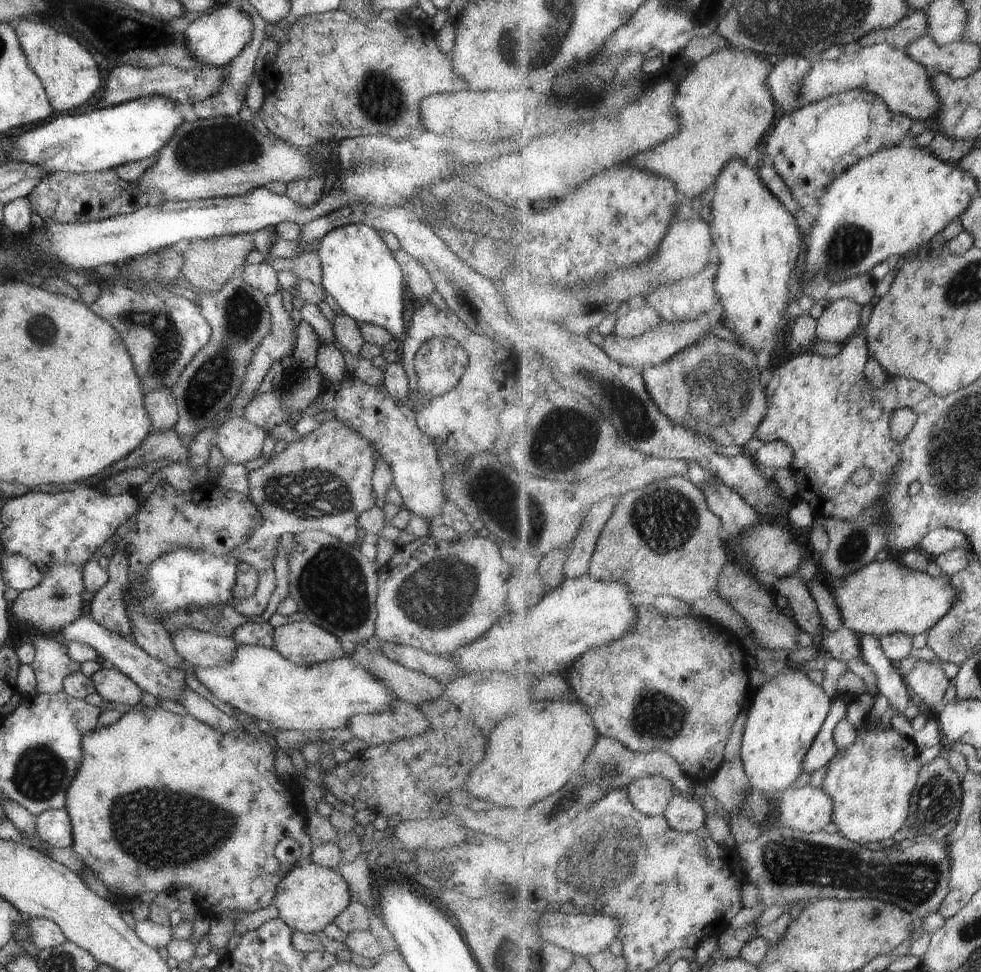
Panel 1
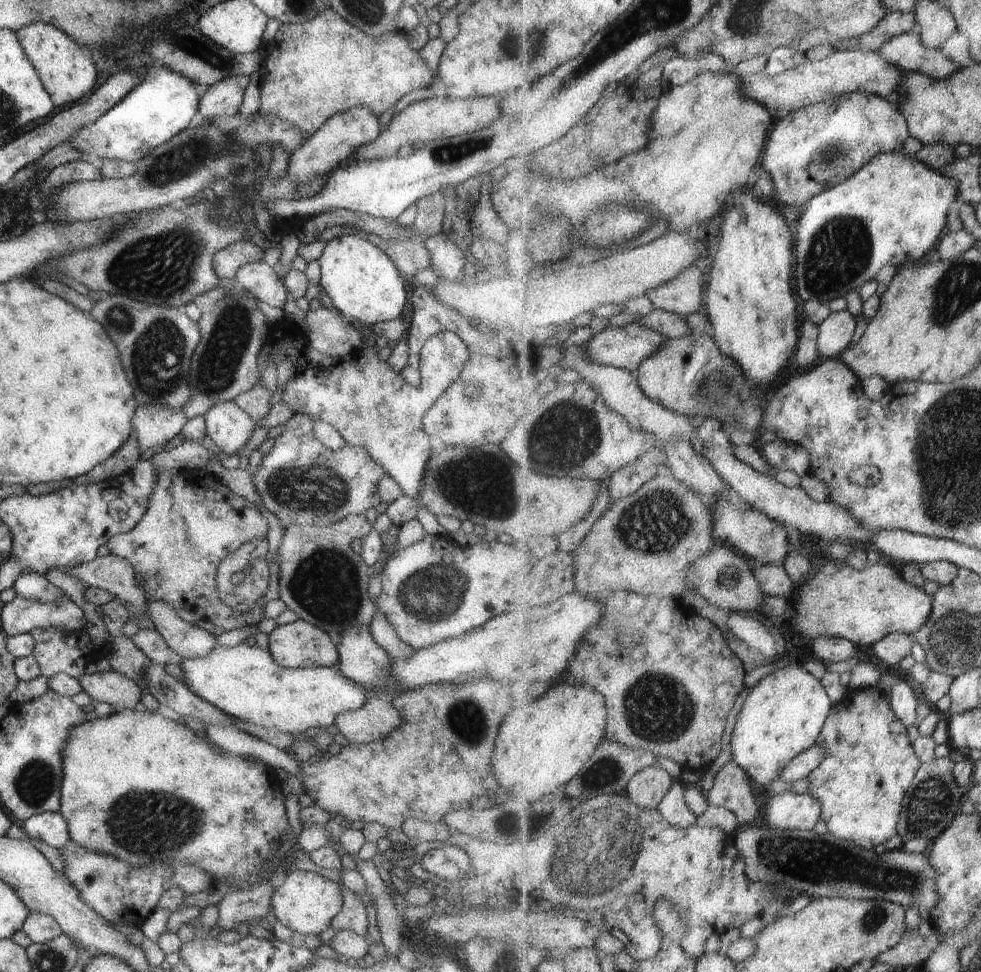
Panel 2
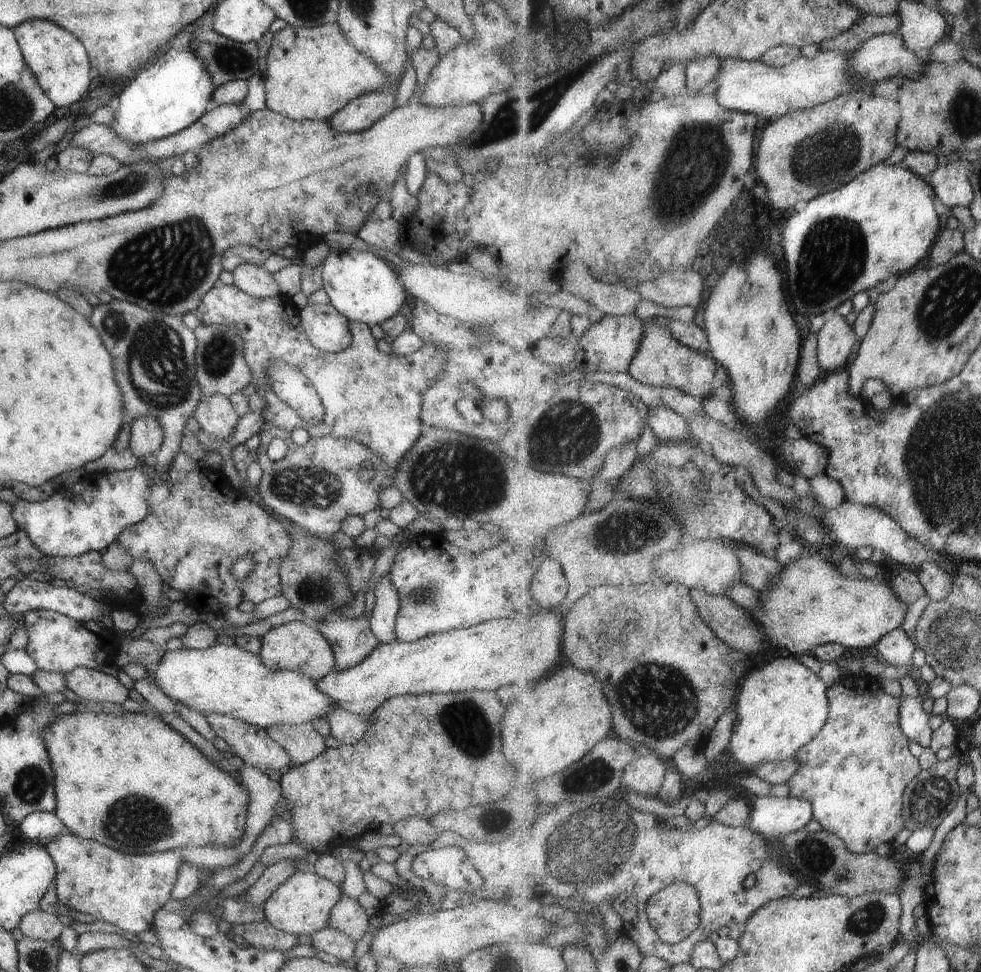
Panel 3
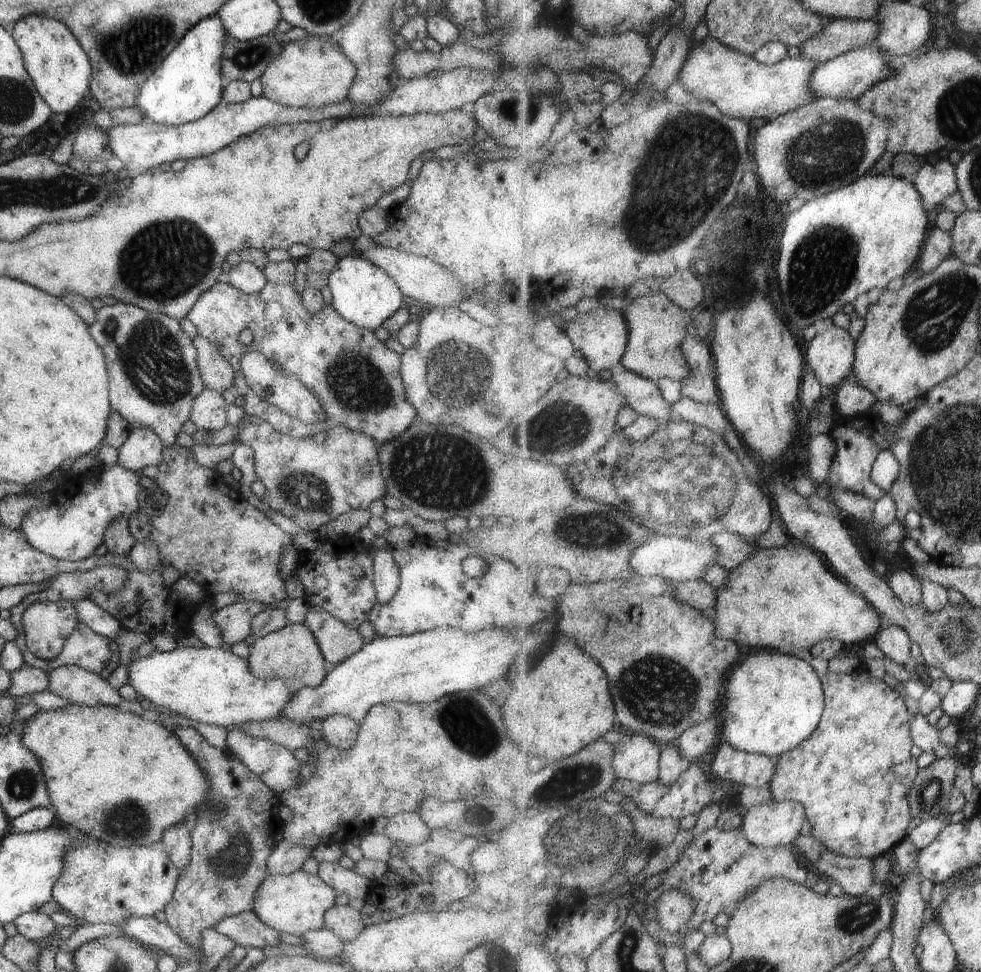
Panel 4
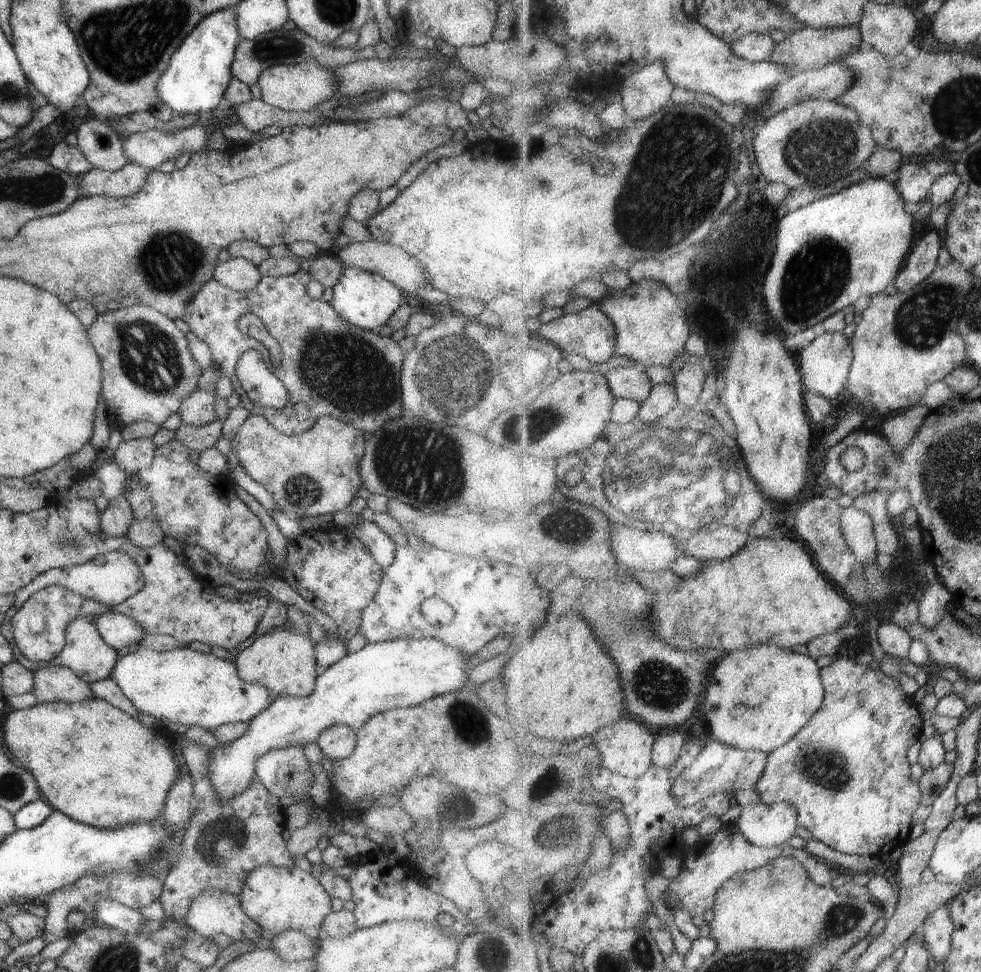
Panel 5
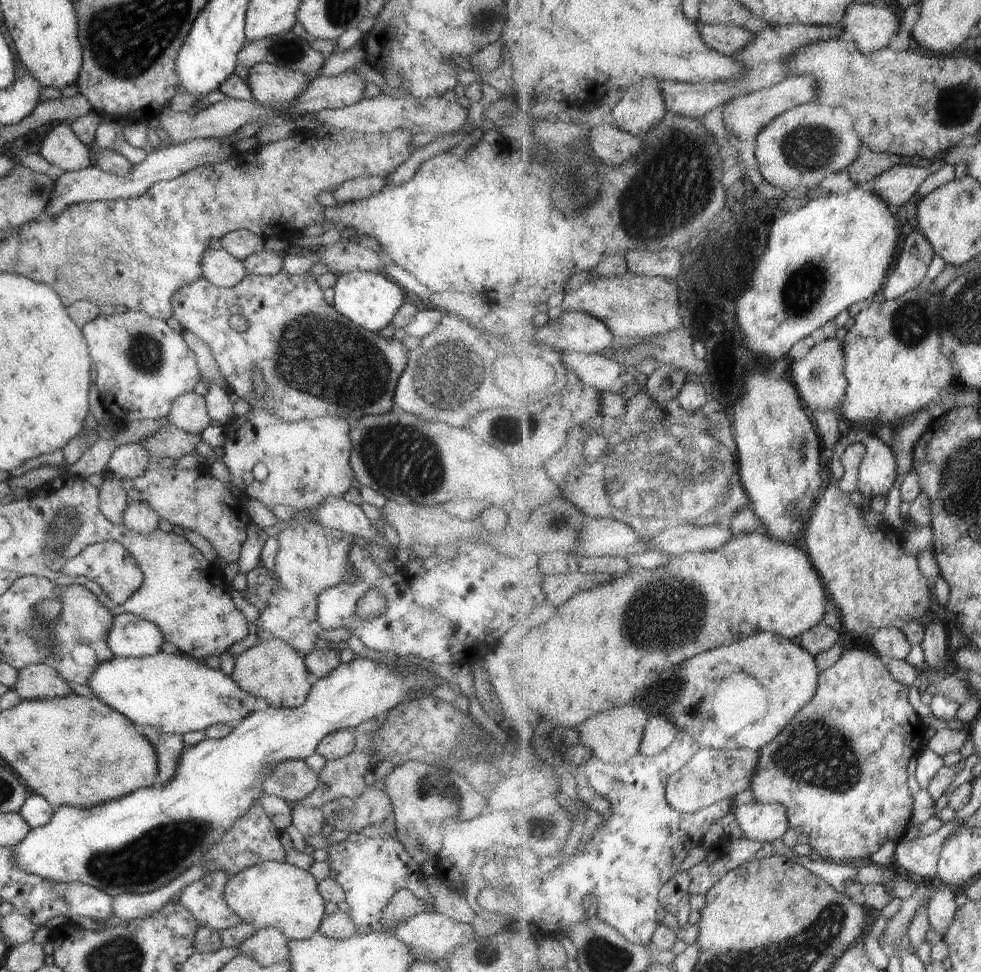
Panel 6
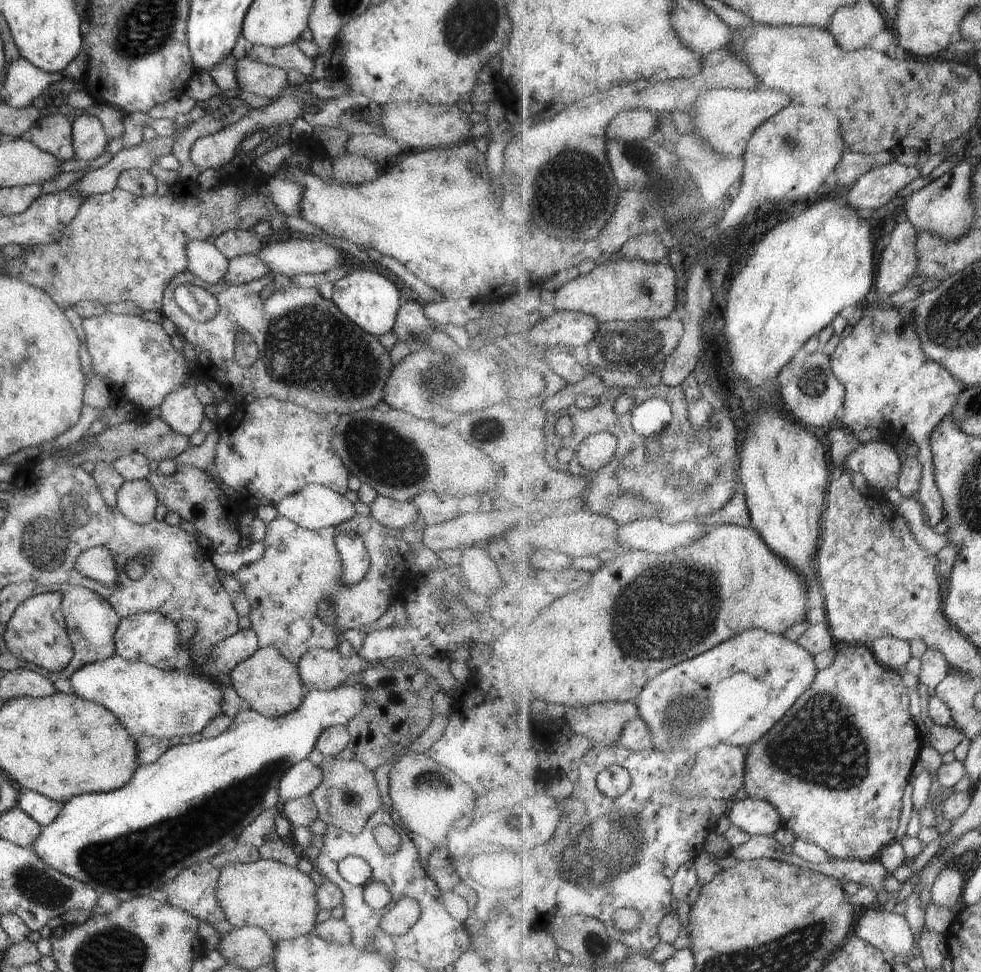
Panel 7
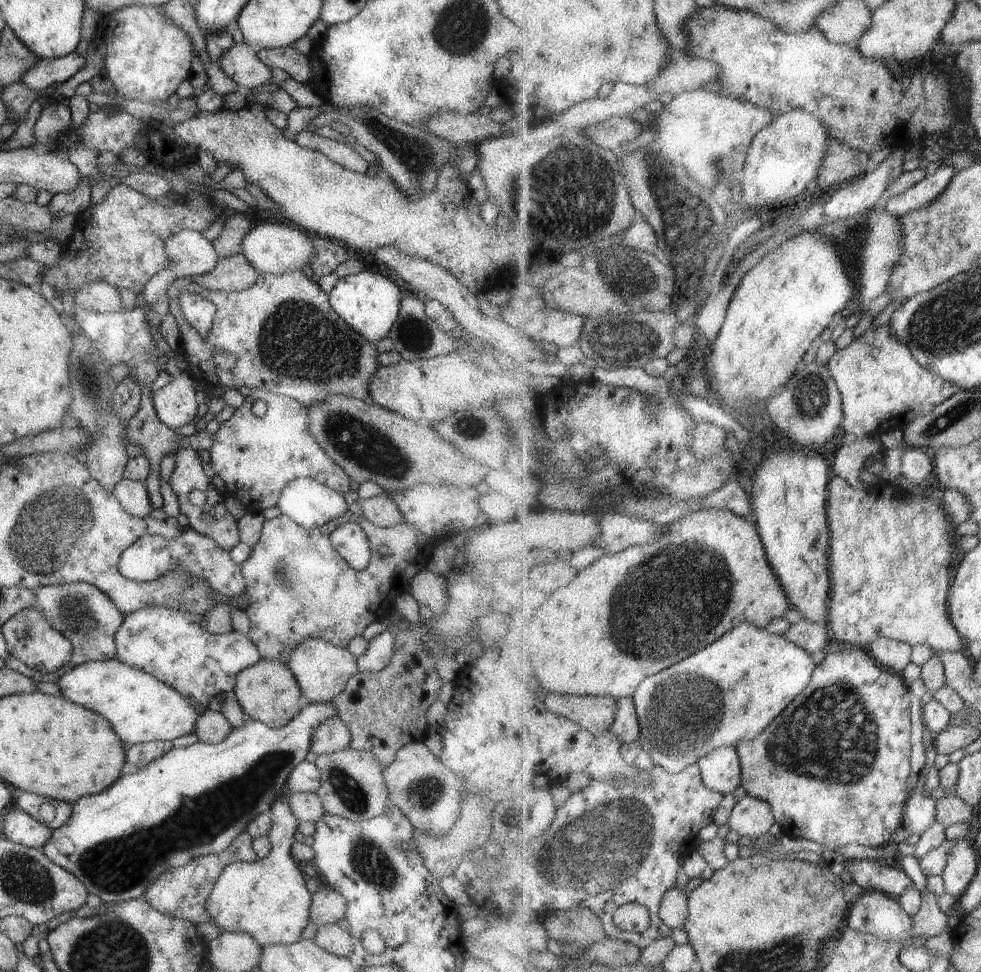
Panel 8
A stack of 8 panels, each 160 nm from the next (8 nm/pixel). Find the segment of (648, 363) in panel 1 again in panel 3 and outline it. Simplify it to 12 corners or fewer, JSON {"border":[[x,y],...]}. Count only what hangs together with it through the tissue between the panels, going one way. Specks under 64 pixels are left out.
{"border":[[604,315],[577,340],[582,371],[627,372],[644,335],[636,315]]}

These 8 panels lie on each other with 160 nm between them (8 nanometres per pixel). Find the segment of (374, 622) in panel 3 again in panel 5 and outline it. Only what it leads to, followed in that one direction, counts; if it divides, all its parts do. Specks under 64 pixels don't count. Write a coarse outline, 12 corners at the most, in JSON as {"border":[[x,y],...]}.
{"border":[[361,519],[352,530],[382,570],[398,546],[373,521]]}

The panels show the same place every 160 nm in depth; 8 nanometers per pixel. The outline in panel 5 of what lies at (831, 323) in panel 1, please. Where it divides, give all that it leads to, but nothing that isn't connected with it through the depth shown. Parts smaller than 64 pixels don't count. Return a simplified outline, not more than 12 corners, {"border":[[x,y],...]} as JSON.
{"border":[[818,332],[799,354],[807,390],[837,400],[854,355],[841,332]]}

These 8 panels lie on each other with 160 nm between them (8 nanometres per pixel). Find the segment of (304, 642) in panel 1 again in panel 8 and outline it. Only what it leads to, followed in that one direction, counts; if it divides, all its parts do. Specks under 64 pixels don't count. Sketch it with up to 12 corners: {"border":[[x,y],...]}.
{"border":[[260,658],[232,692],[249,718],[285,726],[301,710],[291,670]]}

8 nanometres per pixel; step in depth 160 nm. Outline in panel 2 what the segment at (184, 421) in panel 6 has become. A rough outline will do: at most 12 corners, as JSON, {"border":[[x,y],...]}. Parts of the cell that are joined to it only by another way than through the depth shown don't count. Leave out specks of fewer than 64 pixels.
{"border":[[232,400],[202,414],[223,455],[236,454],[255,422]]}

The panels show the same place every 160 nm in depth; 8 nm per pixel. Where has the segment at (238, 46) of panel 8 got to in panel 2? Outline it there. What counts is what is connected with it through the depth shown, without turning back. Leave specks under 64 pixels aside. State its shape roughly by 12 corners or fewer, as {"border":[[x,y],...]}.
{"border":[[332,8],[281,23],[262,115],[312,135],[378,118],[433,83],[403,32],[372,37]]}

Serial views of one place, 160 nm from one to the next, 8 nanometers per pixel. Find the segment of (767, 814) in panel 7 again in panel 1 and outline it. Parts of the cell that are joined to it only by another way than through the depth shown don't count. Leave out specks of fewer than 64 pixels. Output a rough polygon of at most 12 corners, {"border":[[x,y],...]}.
{"border":[[821,788],[784,790],[783,825],[816,833],[832,822]]}

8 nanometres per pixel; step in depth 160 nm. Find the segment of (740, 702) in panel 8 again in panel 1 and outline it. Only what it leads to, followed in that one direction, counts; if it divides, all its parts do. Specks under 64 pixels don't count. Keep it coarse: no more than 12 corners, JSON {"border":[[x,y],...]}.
{"border":[[803,670],[749,706],[741,752],[755,790],[781,794],[832,711]]}

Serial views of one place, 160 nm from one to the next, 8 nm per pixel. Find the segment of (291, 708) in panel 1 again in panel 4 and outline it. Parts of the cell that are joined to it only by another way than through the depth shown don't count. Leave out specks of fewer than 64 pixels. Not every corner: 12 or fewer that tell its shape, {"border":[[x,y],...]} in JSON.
{"border":[[227,647],[132,659],[151,705],[223,728],[278,718],[295,689]]}

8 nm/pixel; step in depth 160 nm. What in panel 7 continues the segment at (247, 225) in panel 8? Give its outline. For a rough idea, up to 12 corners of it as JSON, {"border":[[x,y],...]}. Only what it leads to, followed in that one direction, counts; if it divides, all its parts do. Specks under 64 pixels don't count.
{"border":[[251,229],[227,230],[213,245],[227,259],[256,255],[264,240]]}

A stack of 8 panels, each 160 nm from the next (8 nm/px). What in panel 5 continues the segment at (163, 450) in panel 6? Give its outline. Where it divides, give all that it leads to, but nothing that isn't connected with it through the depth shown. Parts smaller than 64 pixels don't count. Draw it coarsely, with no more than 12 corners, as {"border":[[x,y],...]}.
{"border":[[219,419],[194,427],[184,422],[173,431],[188,451],[200,453],[221,436]]}

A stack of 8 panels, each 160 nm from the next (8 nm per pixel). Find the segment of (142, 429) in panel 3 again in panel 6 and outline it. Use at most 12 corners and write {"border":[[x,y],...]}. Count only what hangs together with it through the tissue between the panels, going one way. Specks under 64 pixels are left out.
{"border":[[140,443],[113,450],[106,469],[118,478],[143,475],[150,461]]}

